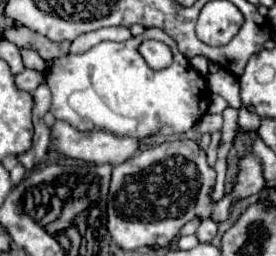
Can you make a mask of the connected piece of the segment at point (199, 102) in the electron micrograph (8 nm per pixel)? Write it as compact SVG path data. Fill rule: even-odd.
M155 27L145 29L141 37L131 37L123 43L103 41L83 55L69 53L67 57L59 57L53 61L53 67L45 69L45 79L53 95L51 113L55 115L55 119L67 121L79 131L89 131L93 129L93 125L69 105L69 99L84 90L85 97L93 97L97 99L95 103L101 103L104 108L106 106L111 115L109 119L121 119L121 132L130 137L187 133L209 109L209 87L205 77L201 77L191 67L189 59L179 53L175 41ZM147 39L159 39L171 47L173 65L169 69L155 71L145 63L143 55L137 49Z

